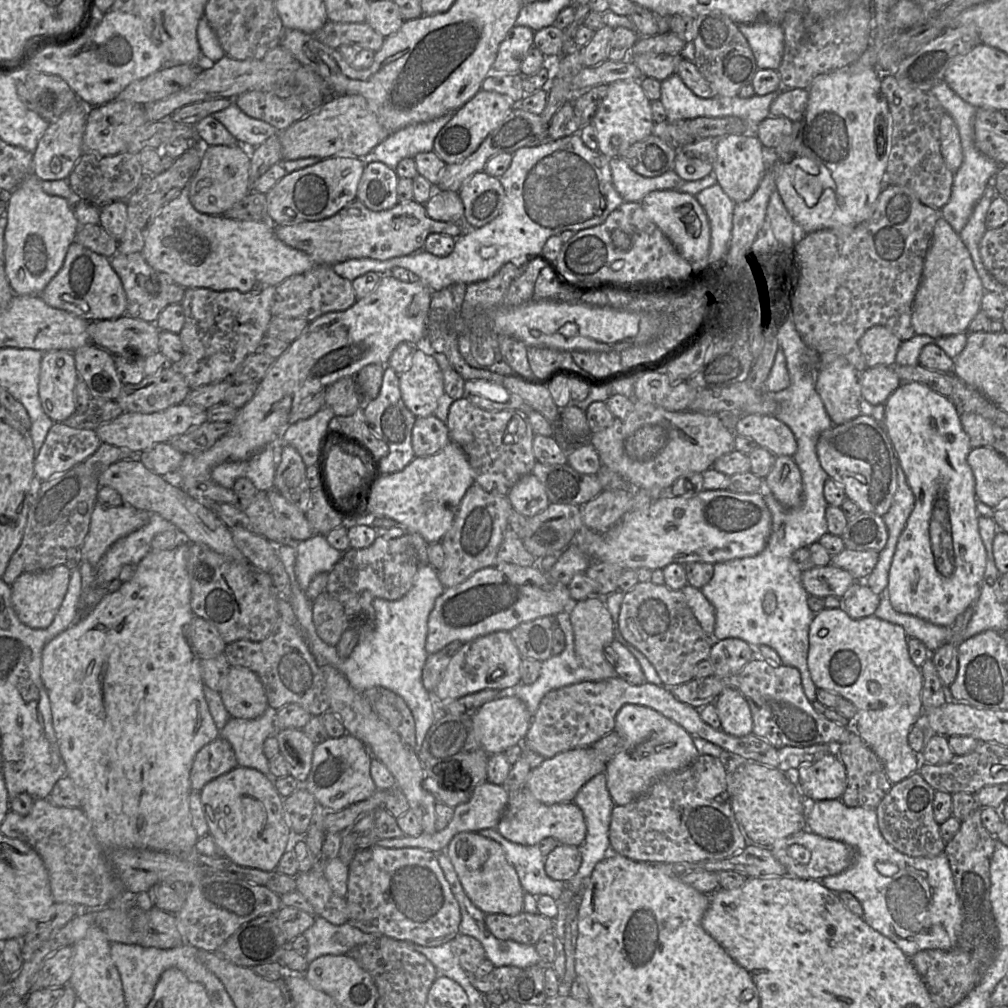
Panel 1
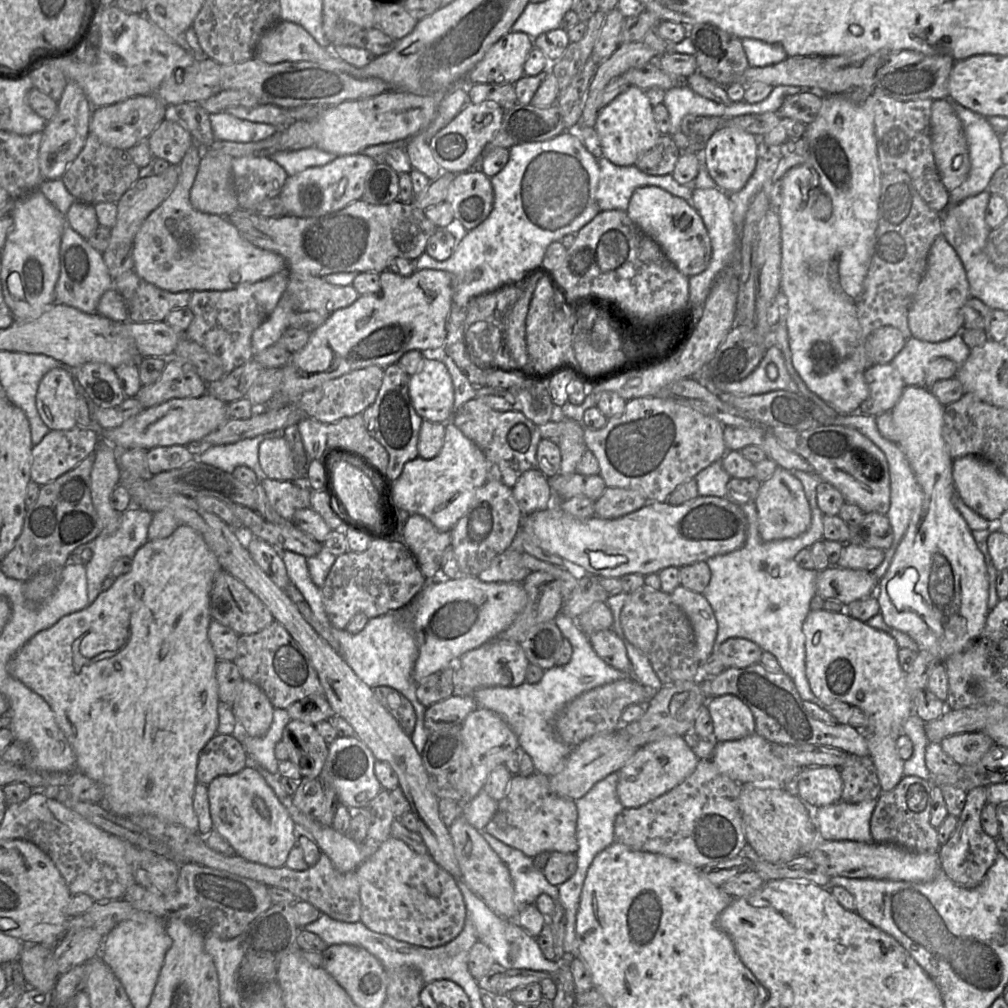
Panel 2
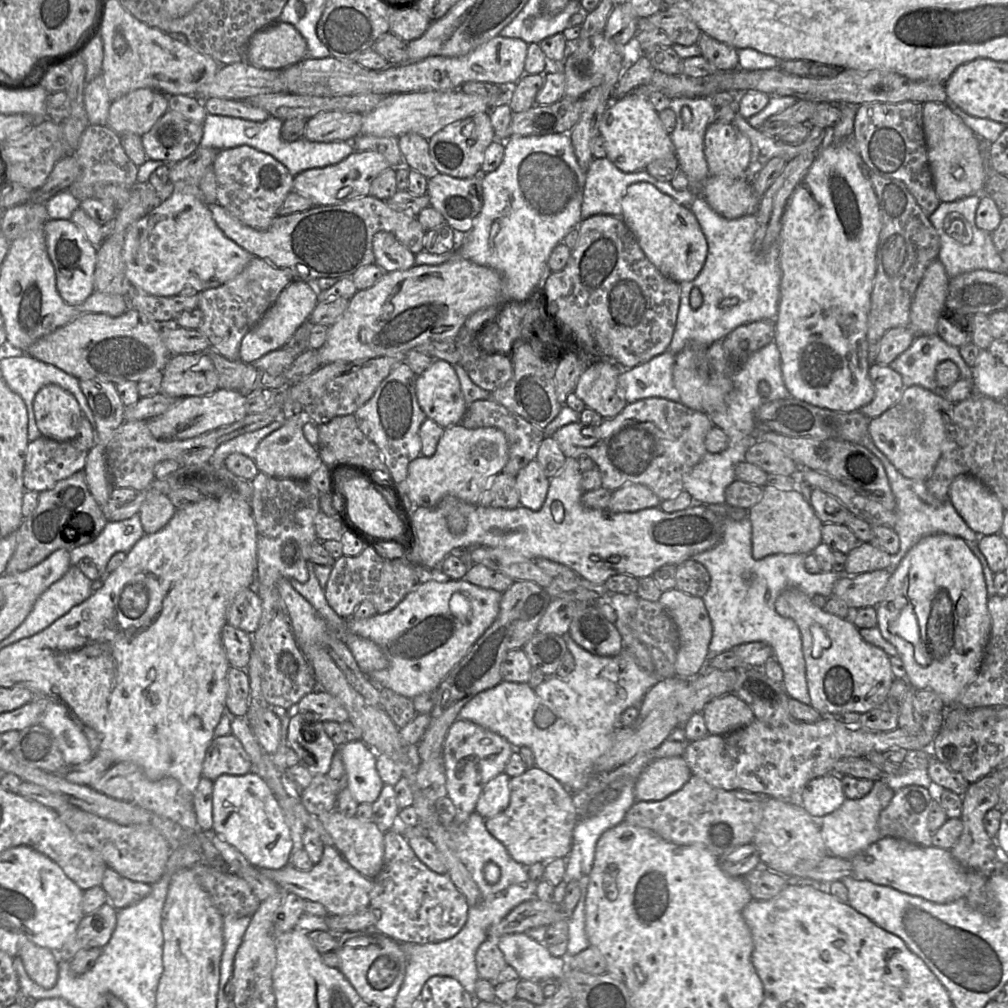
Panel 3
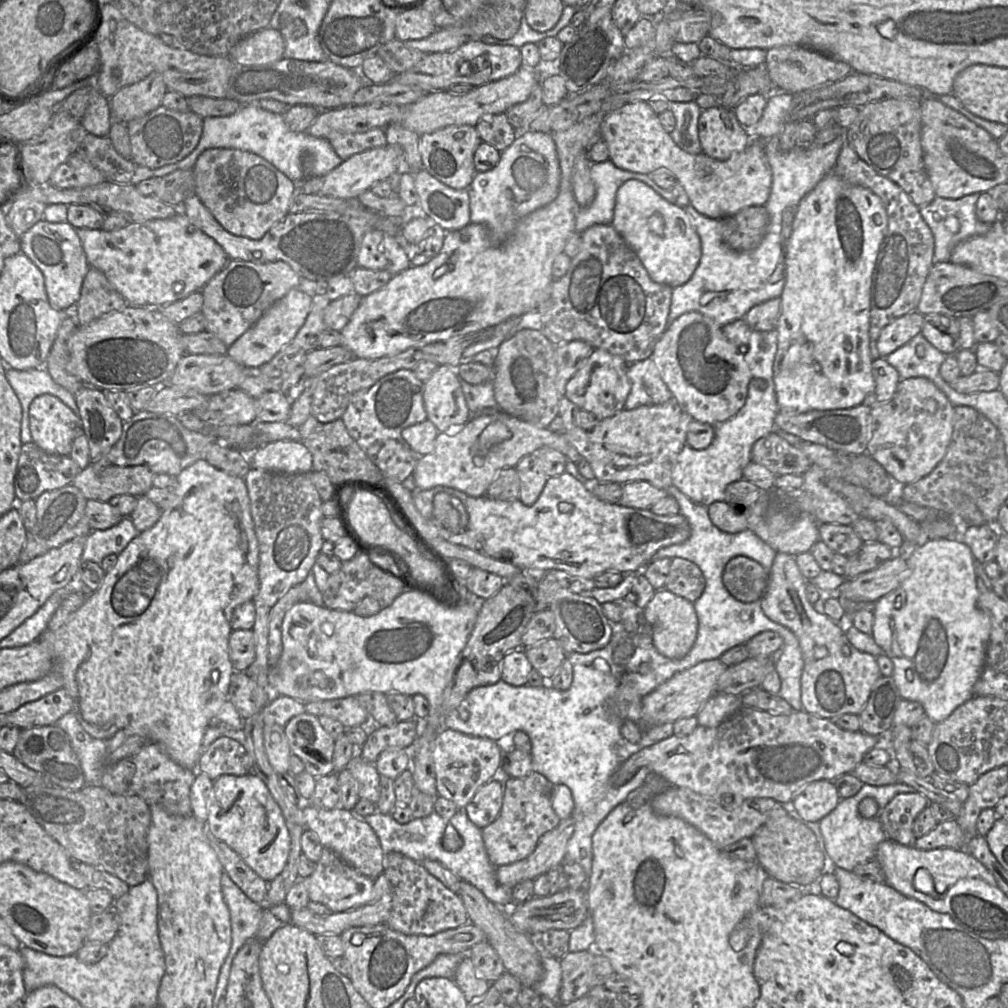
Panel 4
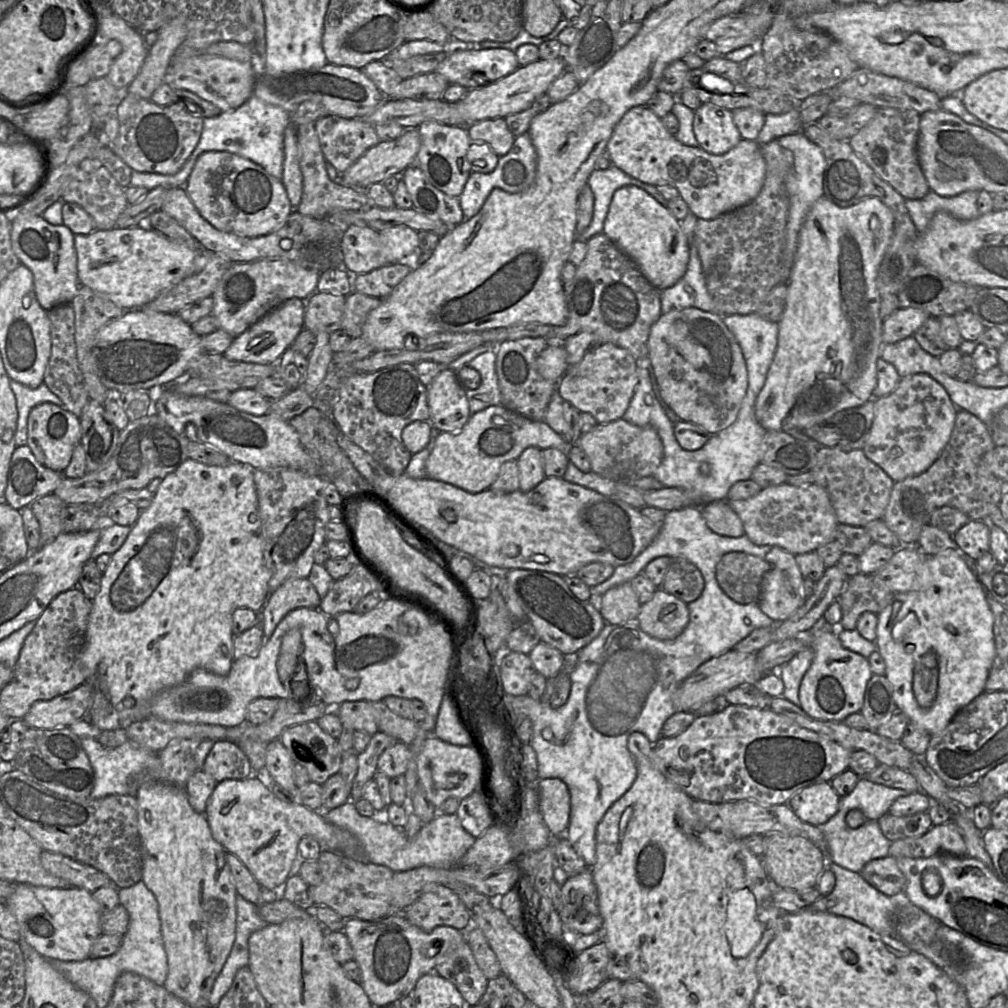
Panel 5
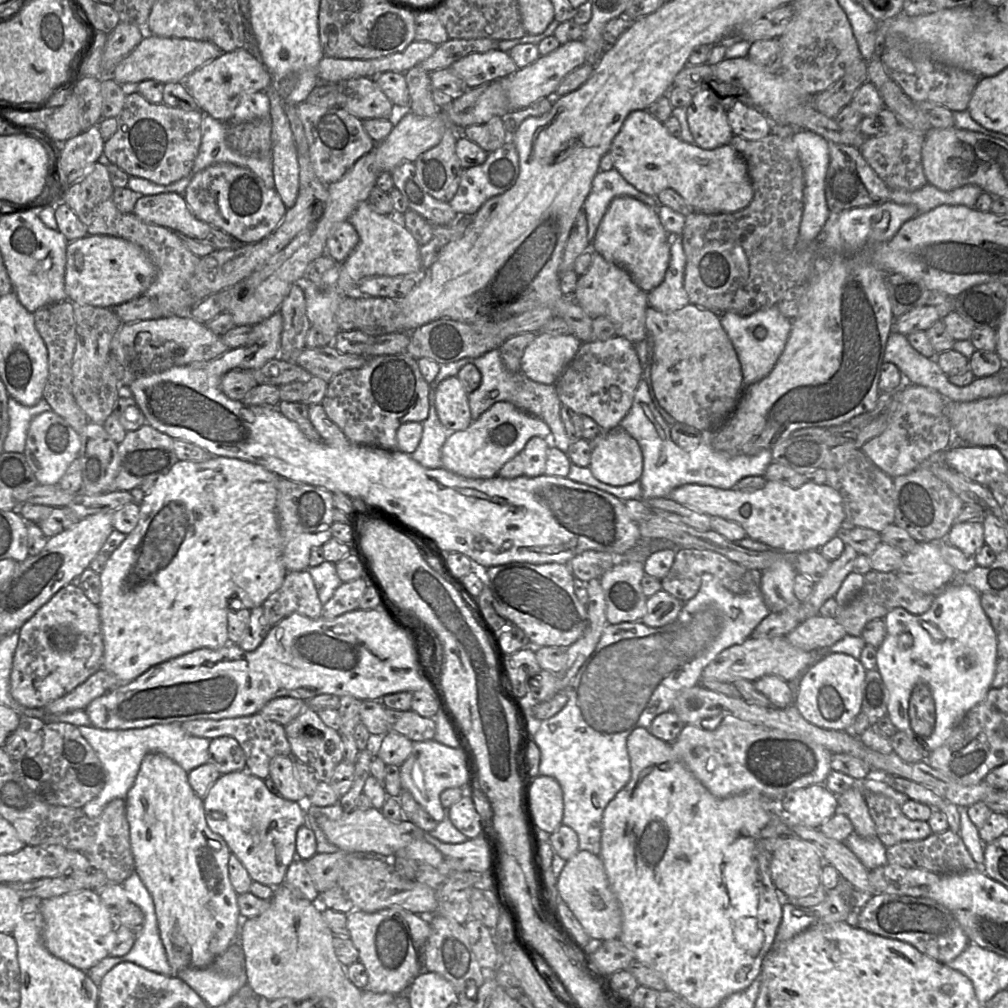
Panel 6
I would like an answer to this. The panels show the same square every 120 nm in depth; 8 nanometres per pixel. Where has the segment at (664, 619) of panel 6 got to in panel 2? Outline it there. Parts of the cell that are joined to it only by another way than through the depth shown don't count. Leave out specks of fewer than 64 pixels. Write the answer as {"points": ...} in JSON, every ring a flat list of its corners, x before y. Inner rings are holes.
{"points":[[681,585,676,587,674,591,670,594,672,601,679,606,683,612,689,618,696,641,696,658,700,663,700,674,701,674,701,666,707,660,707,658,712,654,715,650,715,639,717,636,718,624,713,612,713,609,709,602,706,600,704,595,701,593,697,593,691,591]]}

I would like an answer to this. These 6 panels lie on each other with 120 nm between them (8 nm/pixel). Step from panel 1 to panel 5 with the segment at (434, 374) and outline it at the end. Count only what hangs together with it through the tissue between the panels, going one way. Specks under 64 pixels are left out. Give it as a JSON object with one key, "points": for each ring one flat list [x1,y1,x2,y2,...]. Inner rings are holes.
{"points":[[442,369,427,386,429,422,441,432,461,430,470,416,465,388,455,371]]}

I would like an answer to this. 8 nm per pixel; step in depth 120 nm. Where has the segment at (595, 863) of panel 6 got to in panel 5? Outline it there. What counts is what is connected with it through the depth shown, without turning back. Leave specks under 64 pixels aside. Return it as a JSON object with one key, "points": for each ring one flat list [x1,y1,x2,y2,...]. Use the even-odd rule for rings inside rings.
{"points":[[591,868,568,877,561,886,563,904,558,912,562,923,582,935,601,931,603,919]]}

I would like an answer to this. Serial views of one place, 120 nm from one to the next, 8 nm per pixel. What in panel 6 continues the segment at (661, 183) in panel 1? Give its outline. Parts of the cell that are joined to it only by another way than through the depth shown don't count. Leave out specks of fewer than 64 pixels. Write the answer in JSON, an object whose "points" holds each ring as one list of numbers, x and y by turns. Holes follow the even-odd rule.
{"points":[[616,168,610,171,599,171,593,179,591,191,583,206,588,223,587,239,590,243,593,242,610,203,620,196,632,197,651,208,657,208,660,205,657,197,637,190,624,179]]}

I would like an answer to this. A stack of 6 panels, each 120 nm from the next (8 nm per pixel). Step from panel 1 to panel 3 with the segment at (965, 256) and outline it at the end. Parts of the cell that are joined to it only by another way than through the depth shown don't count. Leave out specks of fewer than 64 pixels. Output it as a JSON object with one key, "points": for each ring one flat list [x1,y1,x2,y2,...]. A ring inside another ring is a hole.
{"points":[[939,259,926,269,914,295,909,326,917,335,937,334,937,323,946,309,950,277]]}

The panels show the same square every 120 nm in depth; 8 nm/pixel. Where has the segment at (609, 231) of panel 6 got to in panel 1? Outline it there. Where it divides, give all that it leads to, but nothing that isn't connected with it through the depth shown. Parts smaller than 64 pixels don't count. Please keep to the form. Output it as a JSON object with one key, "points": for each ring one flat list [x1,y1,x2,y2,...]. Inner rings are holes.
{"points":[[656,190,648,193,641,205,648,218,688,262,699,263,706,260,710,248,710,224,705,210,695,196,677,190]]}

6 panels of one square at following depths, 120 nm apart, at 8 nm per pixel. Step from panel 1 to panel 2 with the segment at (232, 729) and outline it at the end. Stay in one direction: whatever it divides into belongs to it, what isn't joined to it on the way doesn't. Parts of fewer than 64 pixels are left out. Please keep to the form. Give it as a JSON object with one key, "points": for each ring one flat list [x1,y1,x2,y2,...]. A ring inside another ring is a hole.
{"points":[[274,708,272,724,264,736,252,737,238,732,248,758,275,775,278,775,279,764,274,752,275,746,281,741,283,730,290,720,286,709]]}

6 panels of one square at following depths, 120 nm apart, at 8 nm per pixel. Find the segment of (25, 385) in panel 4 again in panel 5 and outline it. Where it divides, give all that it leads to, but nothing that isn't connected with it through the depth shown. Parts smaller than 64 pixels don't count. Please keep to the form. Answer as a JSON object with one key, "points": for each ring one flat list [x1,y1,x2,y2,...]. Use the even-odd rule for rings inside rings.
{"points":[[10,379,10,388,16,399,17,407,17,427,15,431,15,445,23,446,27,444,27,422,30,411,43,402,50,402,63,407,63,402,47,387,45,383,37,388,30,388,15,380]]}

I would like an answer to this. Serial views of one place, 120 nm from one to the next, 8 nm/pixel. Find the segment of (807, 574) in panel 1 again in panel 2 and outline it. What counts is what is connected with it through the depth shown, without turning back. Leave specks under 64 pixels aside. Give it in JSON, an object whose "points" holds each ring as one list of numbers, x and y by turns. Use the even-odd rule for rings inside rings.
{"points":[[830,566,818,572,816,592,826,600,837,600,846,607,854,601,874,595,878,583,873,572]]}

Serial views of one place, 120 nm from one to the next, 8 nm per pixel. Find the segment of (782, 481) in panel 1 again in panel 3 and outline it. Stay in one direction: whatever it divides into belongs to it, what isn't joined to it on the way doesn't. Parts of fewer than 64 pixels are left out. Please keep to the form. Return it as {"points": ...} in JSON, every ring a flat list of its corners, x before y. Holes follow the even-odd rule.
{"points":[[765,485,760,501,748,510,748,516,752,525,754,559,772,554,809,554,822,543,823,523,797,487,780,489]]}

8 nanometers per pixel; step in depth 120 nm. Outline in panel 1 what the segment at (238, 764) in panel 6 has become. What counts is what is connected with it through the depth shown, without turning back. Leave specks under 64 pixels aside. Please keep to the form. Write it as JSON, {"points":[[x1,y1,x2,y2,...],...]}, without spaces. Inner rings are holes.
{"points":[[223,737,206,744,195,756,191,772,191,788,200,791,208,782,238,766,232,745]]}

